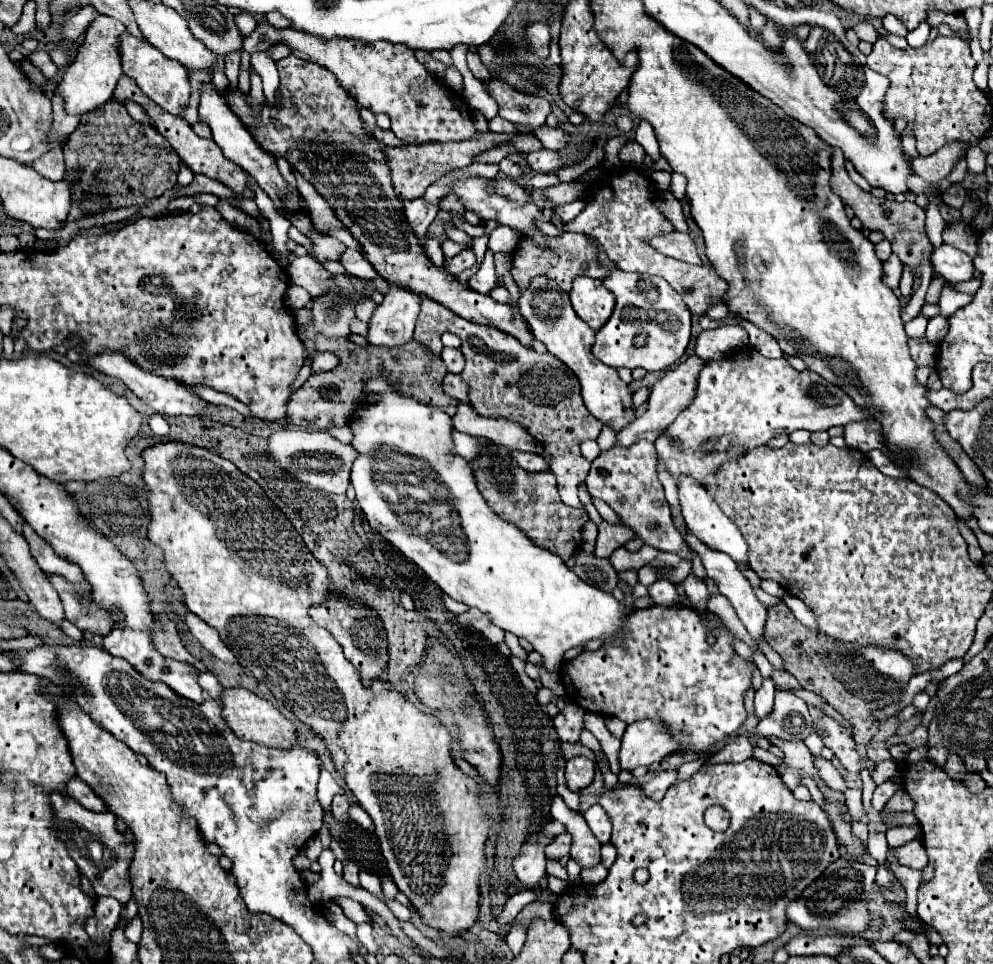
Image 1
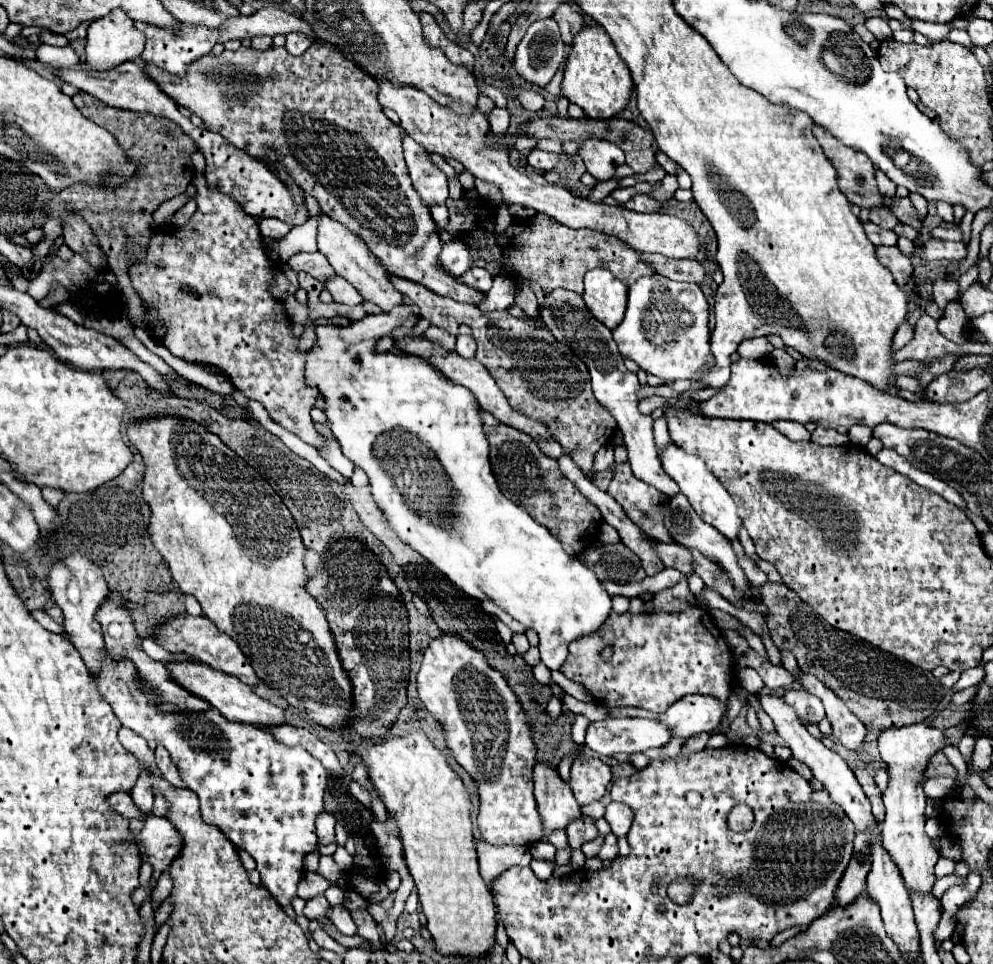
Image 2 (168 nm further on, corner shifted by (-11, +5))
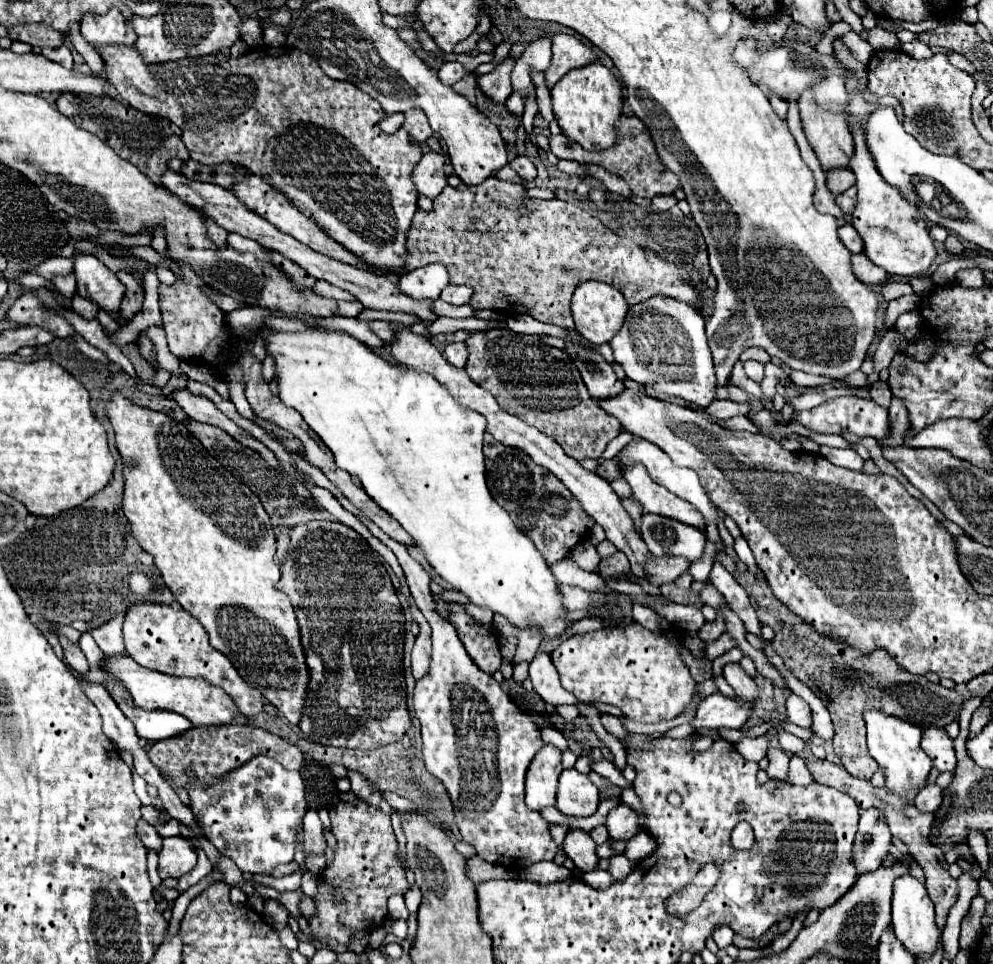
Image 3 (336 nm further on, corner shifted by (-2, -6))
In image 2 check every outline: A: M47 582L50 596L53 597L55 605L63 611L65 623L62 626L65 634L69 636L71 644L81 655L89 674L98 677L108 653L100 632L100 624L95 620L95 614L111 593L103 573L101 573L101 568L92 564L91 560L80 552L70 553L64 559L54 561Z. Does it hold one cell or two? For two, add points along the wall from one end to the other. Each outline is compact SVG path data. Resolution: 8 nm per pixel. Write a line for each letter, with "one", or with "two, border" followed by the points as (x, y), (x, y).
A: one

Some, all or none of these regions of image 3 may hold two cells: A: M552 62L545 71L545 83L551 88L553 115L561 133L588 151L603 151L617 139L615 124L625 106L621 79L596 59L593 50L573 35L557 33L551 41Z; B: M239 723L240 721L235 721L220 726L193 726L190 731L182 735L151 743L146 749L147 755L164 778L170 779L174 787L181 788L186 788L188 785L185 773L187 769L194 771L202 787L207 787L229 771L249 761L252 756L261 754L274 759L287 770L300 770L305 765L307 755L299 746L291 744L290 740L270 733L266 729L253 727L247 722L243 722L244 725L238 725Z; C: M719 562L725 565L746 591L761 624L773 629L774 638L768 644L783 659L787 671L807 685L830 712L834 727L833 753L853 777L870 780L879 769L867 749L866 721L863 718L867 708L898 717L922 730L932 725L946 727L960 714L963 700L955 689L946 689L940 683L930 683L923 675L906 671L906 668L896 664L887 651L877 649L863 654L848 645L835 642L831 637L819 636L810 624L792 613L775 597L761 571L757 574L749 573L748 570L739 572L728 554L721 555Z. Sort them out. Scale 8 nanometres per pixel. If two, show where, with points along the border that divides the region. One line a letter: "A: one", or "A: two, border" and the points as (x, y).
A: two, border (596, 60), (571, 68), (551, 88)
B: one
C: one

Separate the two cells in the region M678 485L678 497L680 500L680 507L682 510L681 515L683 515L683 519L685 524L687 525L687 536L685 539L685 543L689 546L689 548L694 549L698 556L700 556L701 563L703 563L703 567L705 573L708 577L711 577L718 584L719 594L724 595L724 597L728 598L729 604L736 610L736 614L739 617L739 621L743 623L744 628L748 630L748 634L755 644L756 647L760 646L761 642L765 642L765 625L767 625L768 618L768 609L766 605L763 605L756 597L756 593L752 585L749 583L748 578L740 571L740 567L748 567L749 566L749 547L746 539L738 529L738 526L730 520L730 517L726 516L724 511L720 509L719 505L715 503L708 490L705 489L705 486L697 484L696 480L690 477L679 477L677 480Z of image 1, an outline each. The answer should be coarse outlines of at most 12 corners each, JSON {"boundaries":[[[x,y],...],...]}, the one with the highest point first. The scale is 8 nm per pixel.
{"boundaries":[[[677,480],[687,531],[705,548],[749,566],[738,526],[705,486]],[[687,532],[706,575],[716,581],[756,647],[768,609],[739,565]]]}

